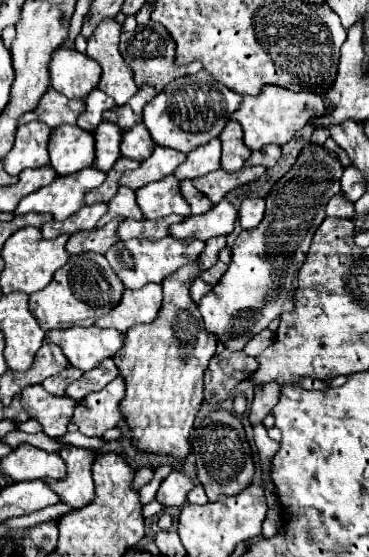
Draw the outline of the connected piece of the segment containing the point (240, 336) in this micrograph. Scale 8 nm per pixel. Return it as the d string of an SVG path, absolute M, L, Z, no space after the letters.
M307 142L291 170L267 194L267 210L261 224L243 230L235 238L227 274L199 302L205 330L213 332L229 350L243 350L253 334L259 334L281 312L293 308L297 272L305 262L313 234L327 216L327 202L341 192L341 172L343 166L337 154L323 144Z

